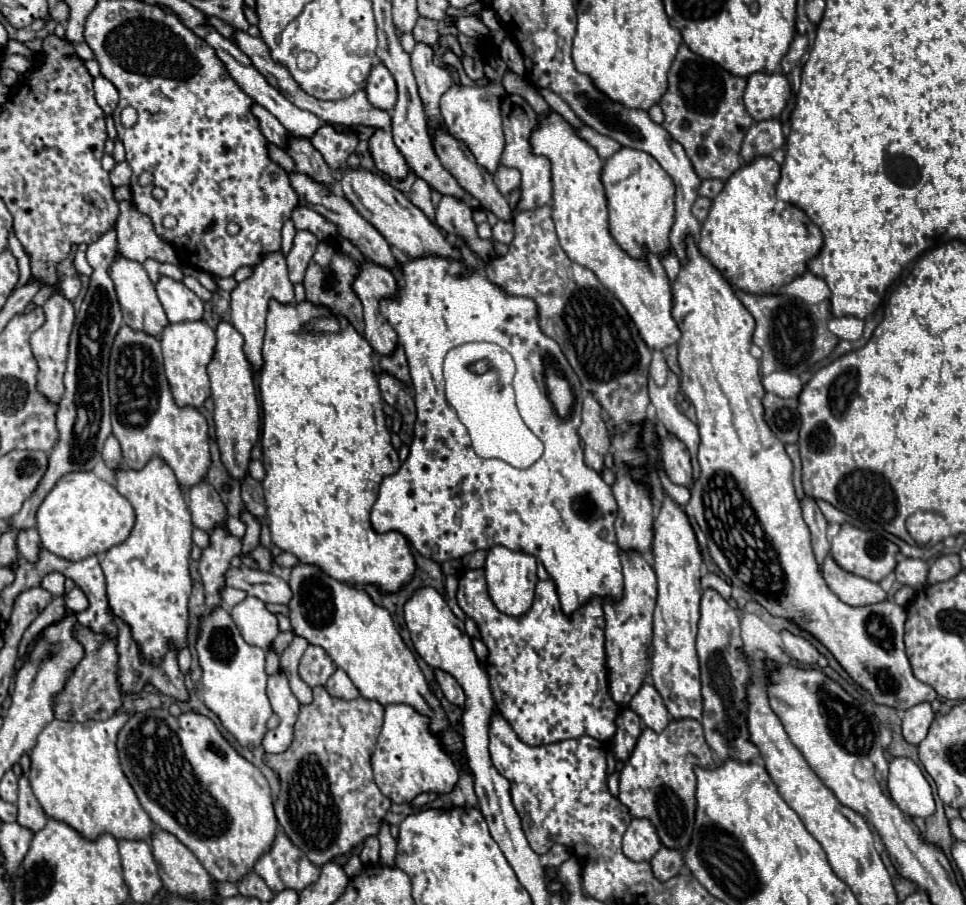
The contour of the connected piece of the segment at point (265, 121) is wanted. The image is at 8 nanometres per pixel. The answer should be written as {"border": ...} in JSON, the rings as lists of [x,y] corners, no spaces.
{"border":[[[251,104],[251,112],[257,118],[263,136],[269,142],[273,142],[273,144],[283,148],[283,136],[287,136],[287,130],[281,126],[281,122],[271,112],[267,112],[263,106],[259,106],[259,104]]]}

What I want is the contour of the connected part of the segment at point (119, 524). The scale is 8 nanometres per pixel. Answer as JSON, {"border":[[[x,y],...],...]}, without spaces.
{"border":[[[69,472],[63,476],[37,510],[37,532],[43,548],[65,560],[83,560],[107,552],[111,544],[127,540],[133,524],[135,510],[129,500],[93,472]]]}

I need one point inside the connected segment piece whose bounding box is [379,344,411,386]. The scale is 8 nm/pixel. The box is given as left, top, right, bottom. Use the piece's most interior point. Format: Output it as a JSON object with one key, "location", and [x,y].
{"location":[396,363]}

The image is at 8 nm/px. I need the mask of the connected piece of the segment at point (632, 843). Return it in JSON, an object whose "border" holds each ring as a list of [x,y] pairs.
{"border":[[[633,818],[623,836],[623,854],[633,862],[647,862],[661,848],[655,826],[647,818]]]}

